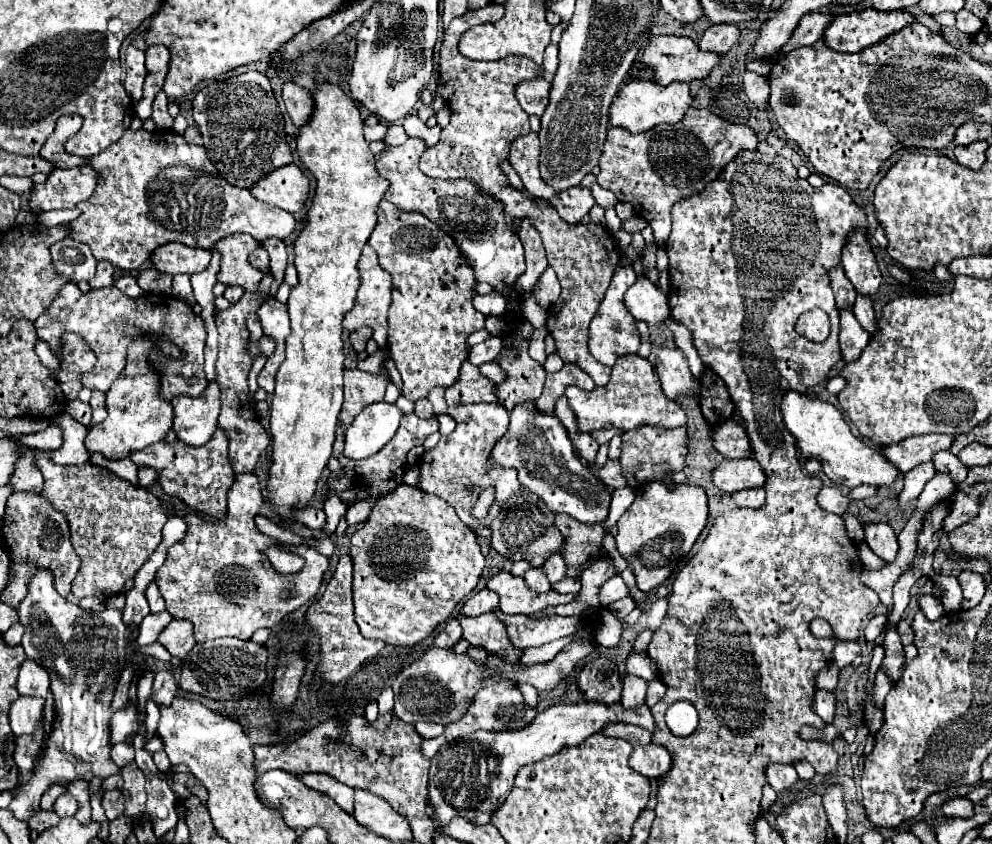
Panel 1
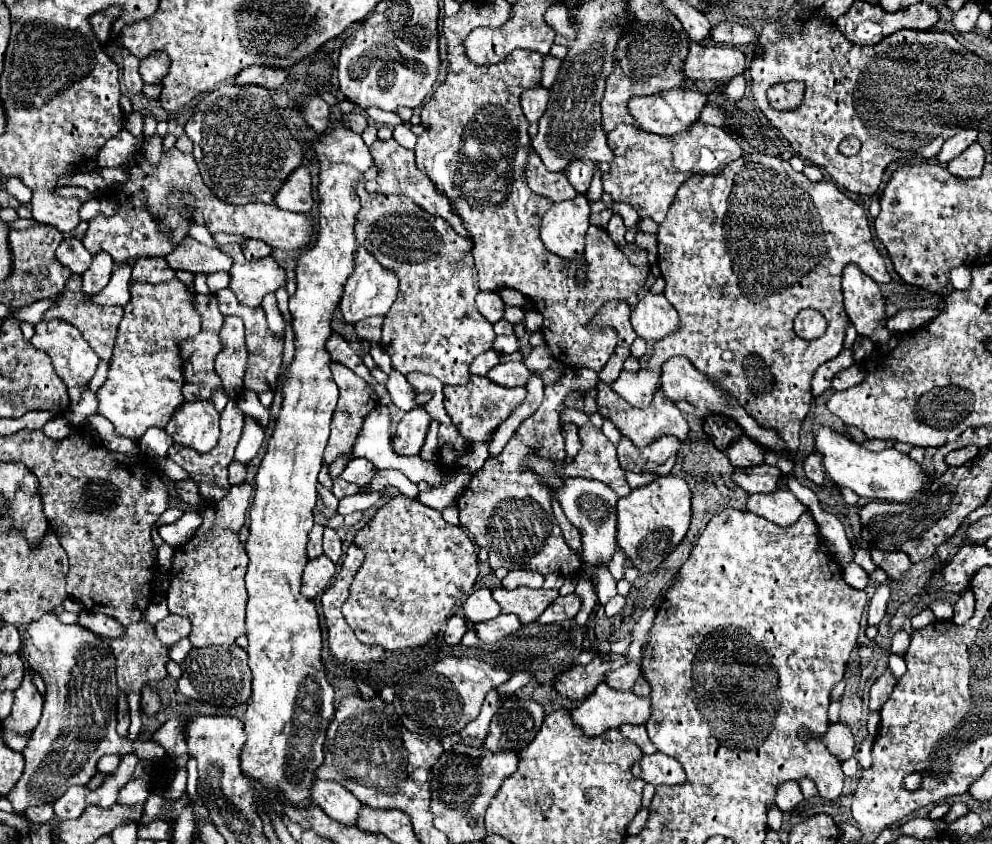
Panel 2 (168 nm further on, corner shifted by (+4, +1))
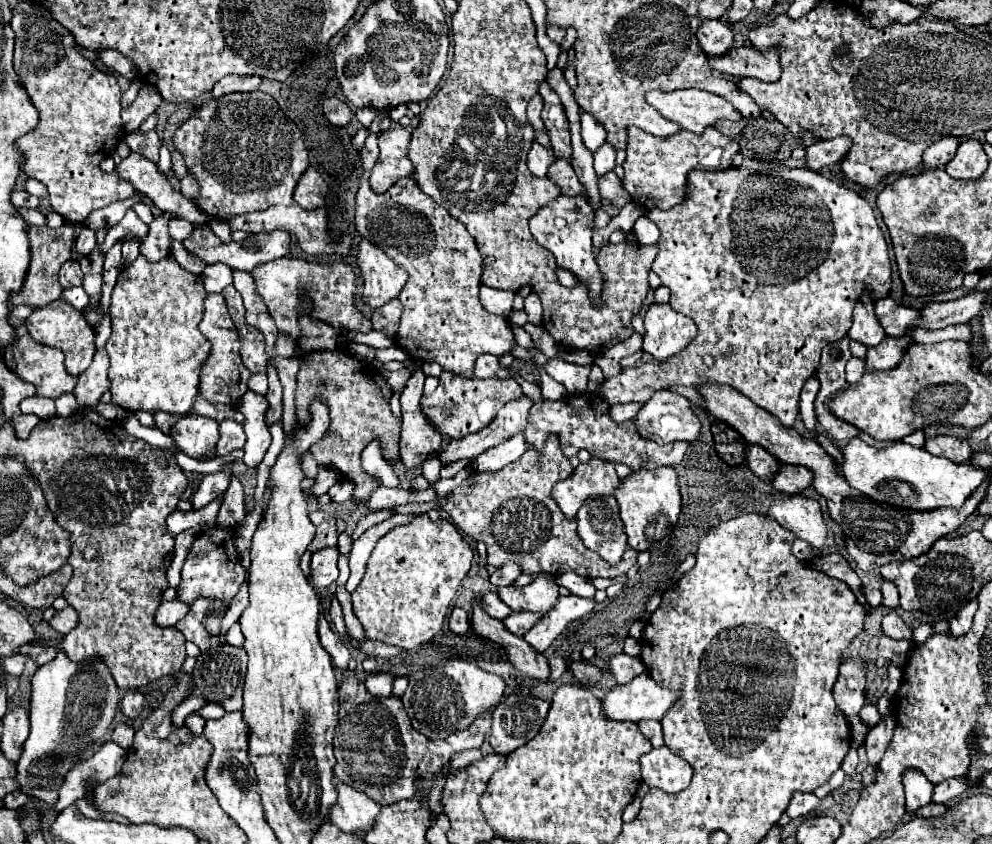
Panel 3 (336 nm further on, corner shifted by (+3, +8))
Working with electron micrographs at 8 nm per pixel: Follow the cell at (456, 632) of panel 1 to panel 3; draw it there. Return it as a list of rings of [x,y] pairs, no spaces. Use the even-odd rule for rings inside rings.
[[[454,608],[454,610],[452,610],[452,614],[450,614],[448,624],[450,624],[450,630],[452,630],[454,634],[466,634],[466,632],[470,630],[468,614],[466,614],[466,610],[464,610],[464,608]]]

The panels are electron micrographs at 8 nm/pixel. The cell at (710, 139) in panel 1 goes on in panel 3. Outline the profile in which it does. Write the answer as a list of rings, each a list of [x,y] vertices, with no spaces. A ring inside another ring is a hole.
[[[640,128],[628,130],[628,148],[626,148],[626,162],[624,162],[624,188],[632,196],[634,204],[650,208],[668,210],[680,204],[686,198],[688,186],[688,172],[690,170],[726,170],[732,166],[732,158],[738,152],[738,144],[718,132],[716,128],[706,128],[704,134],[696,136],[692,132],[680,130],[668,140],[650,136]]]

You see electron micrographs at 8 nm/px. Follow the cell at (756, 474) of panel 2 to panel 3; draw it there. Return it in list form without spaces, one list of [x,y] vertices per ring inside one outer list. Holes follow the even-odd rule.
[[[782,464],[778,474],[774,476],[772,484],[774,488],[778,488],[780,492],[786,494],[794,494],[794,492],[802,492],[812,484],[814,474],[810,472],[810,468],[804,466],[790,466],[790,464]]]

